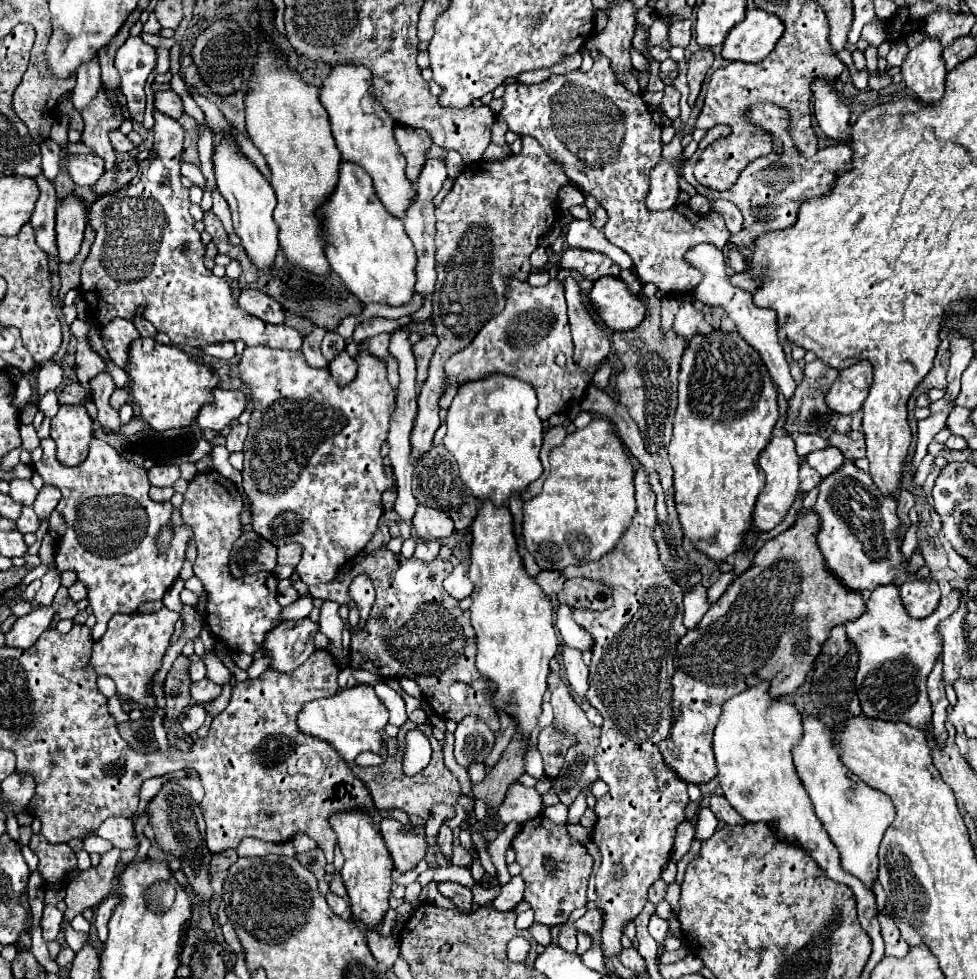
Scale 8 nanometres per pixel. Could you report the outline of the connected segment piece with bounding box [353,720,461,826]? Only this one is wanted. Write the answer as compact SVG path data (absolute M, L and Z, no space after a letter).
M407 720L399 734L397 734L397 752L393 756L387 756L379 766L353 766L353 774L365 782L365 786L369 788L373 800L375 800L375 806L379 810L387 810L387 808L401 808L403 812L407 812L409 820L413 826L425 826L427 820L431 818L431 808L435 804L447 804L447 806L455 806L457 804L457 798L461 796L461 788L459 788L459 780L457 776L447 770L447 766L443 764L443 748L441 748L441 742L433 736L431 732L431 726L429 724L423 724L423 734L431 740L431 746L433 746L433 756L431 756L431 762L425 770L421 770L417 776L405 776L403 770L401 770L401 754L403 754L403 744L405 744L405 734L409 730L417 728L417 724L413 724L411 720Z

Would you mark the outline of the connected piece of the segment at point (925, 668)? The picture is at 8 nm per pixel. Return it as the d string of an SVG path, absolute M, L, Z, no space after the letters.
M889 584L875 588L865 602L867 610L863 612L863 616L845 624L849 640L859 650L855 688L865 716L891 722L907 722L915 728L925 730L933 712L925 682L935 660L941 654L941 636L937 628L941 620L949 618L959 608L959 600L961 592L953 590L947 598L941 598L937 610L931 616L915 620L907 616L899 600L899 588Z

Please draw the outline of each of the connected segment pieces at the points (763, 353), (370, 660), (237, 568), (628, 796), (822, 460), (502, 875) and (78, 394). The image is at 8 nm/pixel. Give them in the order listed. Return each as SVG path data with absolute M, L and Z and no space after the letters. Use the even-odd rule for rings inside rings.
M697 244L697 246L689 248L689 252L685 252L685 260L689 264L693 264L703 274L701 284L693 290L693 300L699 300L699 302L703 302L707 306L721 306L727 312L727 316L735 322L737 332L747 340L747 344L751 344L759 352L761 360L765 362L767 370L771 374L773 384L781 390L781 394L787 400L791 400L797 384L795 384L795 380L789 374L789 364L786 360L786 355L783 348L781 348L781 344L779 344L779 340L777 340L777 316L775 316L775 312L771 308L755 306L749 292L745 292L741 288L735 288L735 286L731 286L727 282L725 254L723 254L721 248L717 248L713 244Z
M379 548L371 554L365 556L363 562L355 564L345 576L343 580L333 580L326 584L317 584L309 587L309 592L313 598L323 600L337 600L337 602L345 602L349 606L349 624L351 624L351 652L349 652L349 668L351 670L367 670L371 674L379 674L381 678L387 680L401 680L403 676L413 678L421 690L423 690L423 698L429 702L429 706L433 708L435 714L439 714L445 720L453 720L459 722L465 716L477 716L481 718L493 732L499 730L499 716L495 712L495 708L489 702L489 694L483 690L475 690L475 680L479 680L479 672L475 668L475 632L469 620L469 612L459 608L459 600L455 600L453 596L449 596L443 588L443 580L449 576L449 572L453 570L451 562L445 560L433 560L433 562L423 562L417 558L403 558L401 554L393 554L387 548ZM357 574L369 574L373 580L373 586L377 590L377 600L371 608L371 614L365 622L365 626L361 630L357 630L359 626L359 612L357 606L349 600L347 596L347 586L351 582L353 576Z
M249 530L239 536L231 550L231 574L233 576L249 576L255 572L273 572L277 566L277 548L269 544L263 536Z
M637 464L635 472L635 490L637 490L637 516L633 518L633 526L619 540L619 544L599 560L599 576L595 576L595 564L585 568L569 566L561 574L565 578L583 576L595 582L601 582L613 590L613 606L607 610L589 610L589 608L573 608L573 618L581 624L595 640L591 648L591 664L589 664L589 692L587 698L591 706L595 706L603 716L601 726L601 742L595 752L595 764L599 770L599 778L609 786L609 792L601 796L595 804L597 824L593 830L593 842L601 852L601 866L595 876L597 900L595 906L603 912L601 926L601 950L605 958L615 958L621 954L621 936L623 928L629 920L635 920L647 902L647 888L661 878L663 866L671 860L671 848L675 840L675 828L685 820L685 806L689 802L687 784L669 770L665 764L657 744L669 736L669 728L673 722L671 712L671 676L673 676L673 652L685 636L687 628L683 626L683 588L667 574L663 562L659 560L657 542L653 538L653 530L657 526L657 510L655 496L649 488L649 472ZM617 868L623 868L619 874Z
M829 446L829 448L815 450L815 452L807 454L807 456L803 458L803 462L809 464L811 468L815 468L821 476L827 476L827 474L831 474L835 468L841 466L841 462L843 462L843 454L841 454L839 448Z
M509 822L503 826L503 830L497 834L495 840L487 842L487 852L491 856L491 862L497 868L497 876L499 876L499 884L505 884L511 876L507 872L507 864L505 864L505 852L513 842L513 836L517 836L517 830L521 830L521 826L517 822Z
M71 382L63 386L59 392L59 404L81 404L85 400L85 390L81 388L79 382Z

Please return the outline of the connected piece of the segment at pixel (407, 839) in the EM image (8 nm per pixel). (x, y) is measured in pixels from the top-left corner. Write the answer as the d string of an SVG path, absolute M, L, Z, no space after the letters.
M383 818L381 834L399 872L415 868L415 864L423 858L423 852L427 850L425 828L413 828L411 832L407 832L397 820Z

